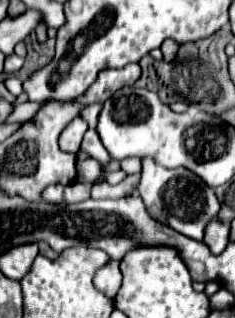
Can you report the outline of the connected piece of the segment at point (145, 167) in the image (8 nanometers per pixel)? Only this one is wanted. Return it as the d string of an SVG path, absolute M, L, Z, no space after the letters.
M153 159L141 161L141 183L139 183L139 195L145 203L145 209L153 219L161 221L163 225L179 231L185 237L191 237L195 241L203 239L205 225L217 215L219 201L211 187L207 187L195 173L179 167L179 169L165 169L157 165Z

